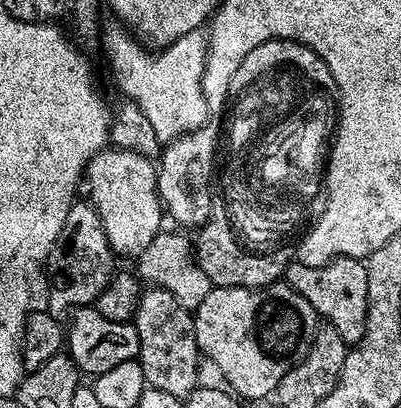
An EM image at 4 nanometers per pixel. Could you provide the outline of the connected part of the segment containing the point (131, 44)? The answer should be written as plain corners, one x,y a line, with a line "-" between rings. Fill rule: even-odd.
114,26
107,32
111,51
111,72
124,92
149,118
153,134
161,142
170,142
187,132
195,132
208,123
209,109
203,93
203,71
207,61
207,38
202,31
190,32
168,48
152,50
144,46
128,29

